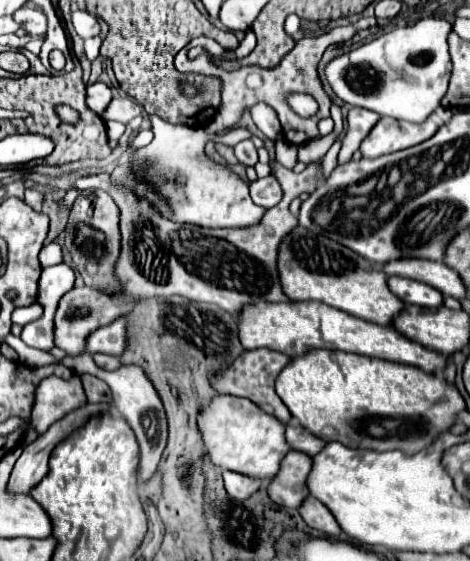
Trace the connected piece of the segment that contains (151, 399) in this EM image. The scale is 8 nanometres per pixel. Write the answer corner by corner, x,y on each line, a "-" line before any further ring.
84,353
80,357
62,357
58,363
66,365
68,369
72,369
76,373
96,375
102,381
108,383
108,387
112,391
112,399
114,399
114,409
132,427
132,431
136,435
136,441
140,445
140,471
142,471
142,479
150,479
152,473
158,469
162,451
166,447
168,427
166,427
166,413
162,409
162,401
158,401
158,393
152,389
148,377
144,377
142,369
130,365
130,367
120,367
116,371
104,371
104,369
98,369
94,365
94,359
92,359
90,353

